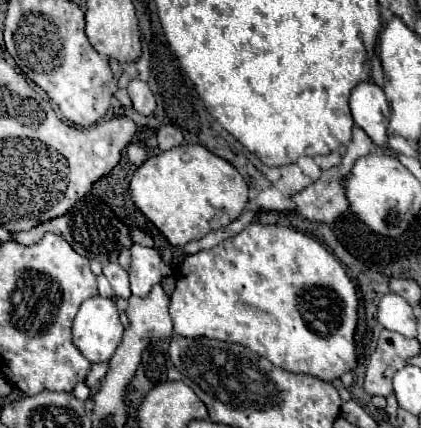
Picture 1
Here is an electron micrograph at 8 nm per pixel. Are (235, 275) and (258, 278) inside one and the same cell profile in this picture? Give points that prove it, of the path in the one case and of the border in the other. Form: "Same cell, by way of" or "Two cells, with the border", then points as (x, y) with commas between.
Same cell, by way of (246, 278)

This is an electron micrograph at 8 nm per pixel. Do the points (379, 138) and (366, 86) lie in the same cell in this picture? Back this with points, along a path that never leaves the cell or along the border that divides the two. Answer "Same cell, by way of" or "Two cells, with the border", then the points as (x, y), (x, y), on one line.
Same cell, by way of (374, 127)

